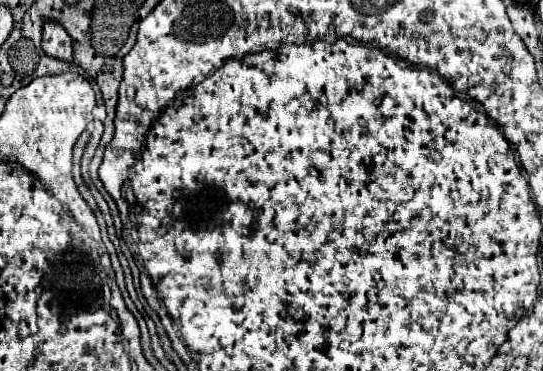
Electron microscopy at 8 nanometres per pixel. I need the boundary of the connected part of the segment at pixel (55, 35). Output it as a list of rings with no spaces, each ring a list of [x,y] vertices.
[[[47,20],[43,26],[43,52],[59,60],[67,60],[67,62],[73,60],[71,36],[55,20]]]

